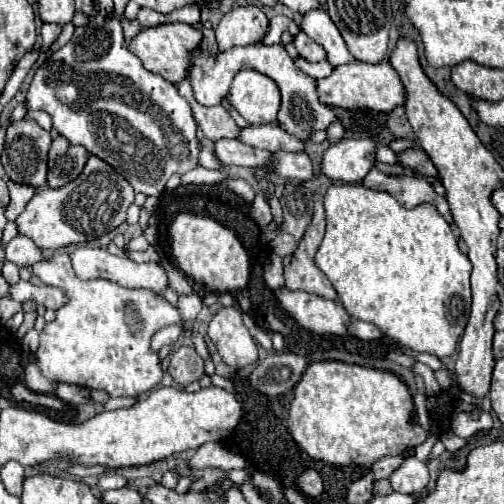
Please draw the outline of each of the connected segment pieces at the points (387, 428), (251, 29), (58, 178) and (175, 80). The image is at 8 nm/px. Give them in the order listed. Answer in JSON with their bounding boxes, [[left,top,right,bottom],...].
[[288,360,426,466],[216,6,268,52],[48,136,86,188],[130,24,202,84]]

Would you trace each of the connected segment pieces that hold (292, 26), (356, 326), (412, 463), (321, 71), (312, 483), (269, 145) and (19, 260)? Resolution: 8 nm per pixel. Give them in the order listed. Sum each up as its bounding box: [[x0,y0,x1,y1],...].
[[264,16,300,44],[350,320,384,340],[390,456,430,494],[296,58,334,80],[298,470,322,498],[240,124,304,152],[6,236,46,266]]

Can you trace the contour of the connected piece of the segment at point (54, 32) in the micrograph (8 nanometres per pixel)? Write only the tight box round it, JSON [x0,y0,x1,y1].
[42,24,62,48]

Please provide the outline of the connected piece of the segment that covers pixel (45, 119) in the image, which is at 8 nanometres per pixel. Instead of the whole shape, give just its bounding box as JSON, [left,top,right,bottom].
[25,110,52,132]

